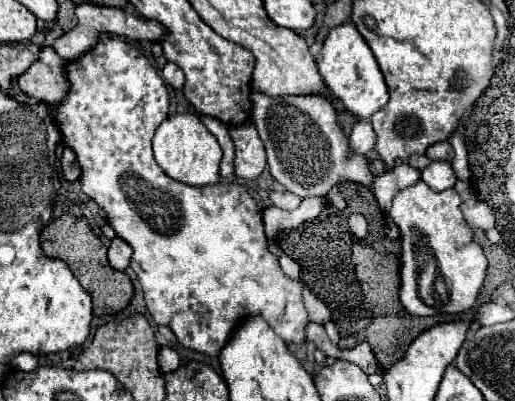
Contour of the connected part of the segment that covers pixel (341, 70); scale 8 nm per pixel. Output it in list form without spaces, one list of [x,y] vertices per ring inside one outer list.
[[[352,22],[340,24],[328,32],[320,54],[316,56],[316,64],[318,64],[318,70],[322,72],[326,86],[332,90],[332,94],[338,100],[342,100],[346,110],[350,110],[354,116],[370,118],[374,112],[378,112],[382,106],[386,106],[388,88],[384,82],[384,76],[378,68],[378,62],[370,50],[370,46],[356,32]]]

